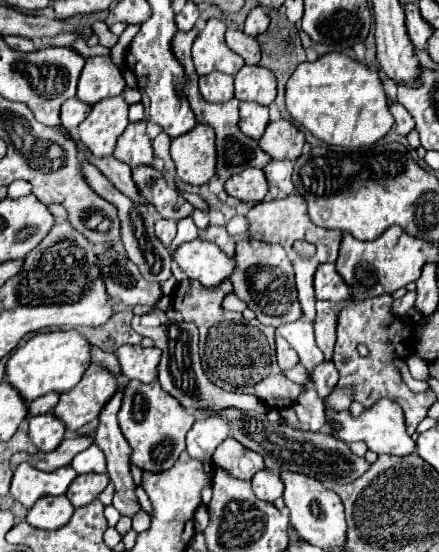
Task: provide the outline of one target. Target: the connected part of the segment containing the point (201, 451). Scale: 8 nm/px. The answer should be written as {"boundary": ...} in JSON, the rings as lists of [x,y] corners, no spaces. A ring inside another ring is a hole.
{"boundary":[[[209,415],[207,419],[197,421],[187,433],[187,453],[193,459],[209,459],[217,445],[231,435],[229,421],[221,415]]]}

